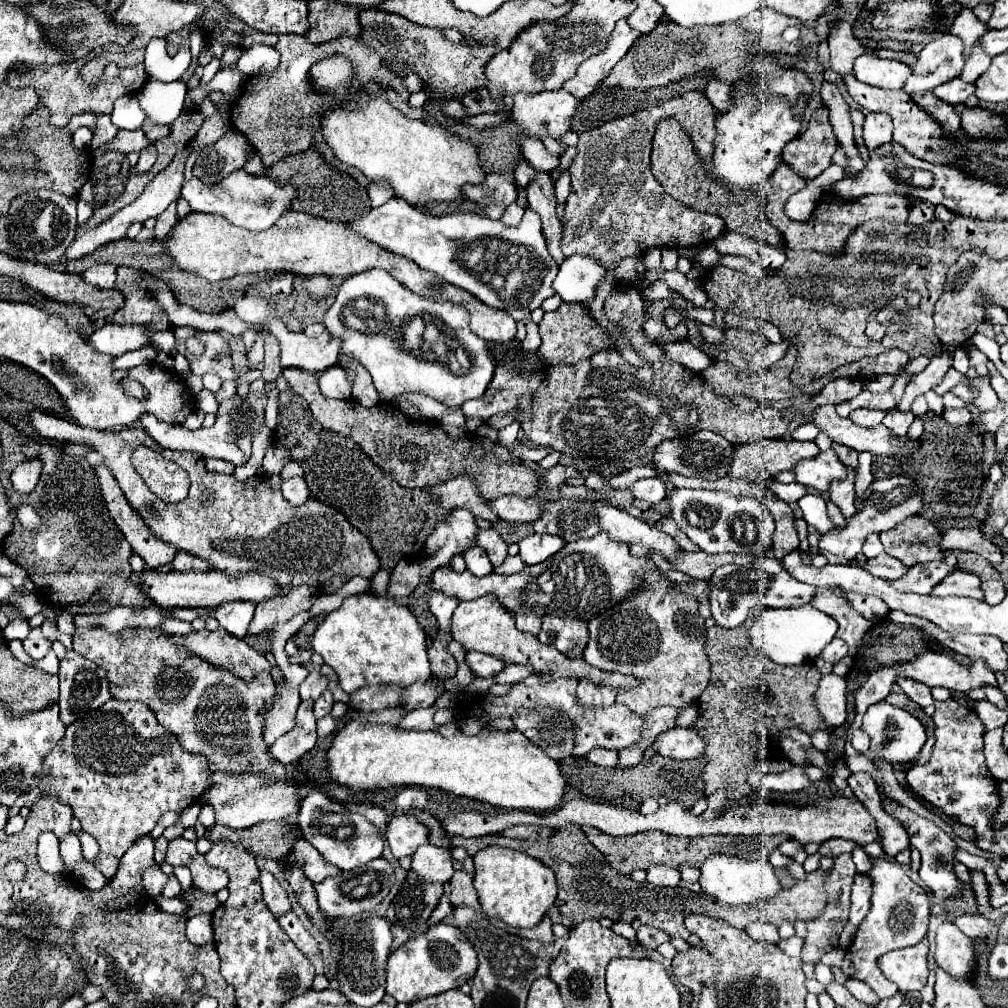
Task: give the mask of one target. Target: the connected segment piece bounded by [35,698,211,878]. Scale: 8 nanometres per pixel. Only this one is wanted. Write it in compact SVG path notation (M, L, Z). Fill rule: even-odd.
M115 698L105 702L99 710L79 718L79 722L73 722L45 758L43 768L47 770L47 776L35 790L37 798L55 796L59 802L71 806L73 816L81 822L83 830L89 832L101 848L95 866L105 878L115 876L121 856L141 836L151 834L161 814L169 810L185 810L191 802L197 802L197 798L211 784L211 772L205 756L185 752L177 738L157 722L155 714L143 702L121 702Z

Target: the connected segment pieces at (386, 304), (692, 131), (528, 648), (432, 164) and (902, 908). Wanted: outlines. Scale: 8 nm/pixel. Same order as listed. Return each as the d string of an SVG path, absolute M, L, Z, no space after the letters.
M379 268L347 278L339 286L331 308L325 312L323 324L329 334L341 340L341 356L359 362L371 374L373 386L383 400L391 400L403 392L421 392L453 408L465 400L483 396L493 378L495 362L487 350L487 342L471 332L469 314L463 306L421 298Z
M687 92L683 96L675 96L655 108L649 108L649 110L641 110L641 112L635 112L631 116L623 116L623 118L617 118L617 120L611 120L599 128L593 128L593 130L587 130L581 134L579 138L579 144L577 144L577 150L579 154L575 156L575 160L571 162L571 194L565 202L565 218L563 218L563 226L561 226L561 250L565 256L571 256L571 254L587 254L587 256L593 256L597 258L603 266L611 266L609 268L609 274L605 276L605 280L599 284L597 288L597 296L591 304L585 304L587 310L593 314L593 318L603 326L607 326L607 330L611 332L613 340L617 340L617 346L619 346L619 354L633 366L645 366L647 360L643 360L631 346L627 340L619 340L621 338L621 330L617 324L609 322L605 318L605 300L609 296L613 296L613 292L621 286L619 280L615 278L615 268L617 264L623 260L623 258L641 258L645 254L647 248L687 248L687 246L703 246L711 240L715 240L719 235L717 231L727 231L725 228L725 222L722 218L710 218L709 212L695 212L675 200L661 200L661 192L653 192L653 174L651 174L651 168L649 168L649 154L651 154L651 142L653 142L653 134L655 134L655 128L657 128L657 122L665 120L665 118L675 118L685 130L687 134L691 136L691 142L695 146L695 152L701 152L703 156L703 150L705 154L713 154L713 140L717 136L717 130L715 130L715 118L717 118L717 112L709 106L709 100L705 98L703 92Z
M491 594L469 600L469 602L459 602L459 606L455 608L455 614L453 614L453 640L463 644L465 650L491 654L507 664L529 664L529 666L533 666L533 670L537 674L543 674L549 680L555 680L555 678L583 680L583 678L587 678L599 686L611 686L611 688L635 688L635 686L639 686L639 680L633 676L597 670L595 666L589 666L585 660L567 658L555 646L545 646L535 636L519 632L515 628L515 618L503 606L499 606L499 600Z
M371 96L367 106L353 112L347 108L325 112L321 134L341 162L355 166L369 180L391 180L395 196L411 204L457 200L463 198L459 188L465 182L479 184L485 180L475 146L447 132L443 126L405 118L385 96Z
M873 860L873 868L869 870L869 876L873 880L873 896L871 896L871 910L861 922L859 930L855 932L853 944L845 952L843 960L843 972L849 978L867 982L879 998L891 998L899 992L899 988L889 982L883 972L877 966L877 960L881 954L905 946L913 946L921 942L921 938L927 932L929 924L929 896L923 892L923 888L913 882L907 876L907 870L899 864L891 864L885 860Z

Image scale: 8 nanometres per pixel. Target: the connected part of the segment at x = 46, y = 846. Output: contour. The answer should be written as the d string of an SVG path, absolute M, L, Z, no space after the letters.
M45 832L43 836L39 836L39 848L37 848L37 858L39 858L39 866L47 872L63 872L63 874L71 874L71 870L65 866L65 862L61 860L59 854L59 840L55 838L55 834Z

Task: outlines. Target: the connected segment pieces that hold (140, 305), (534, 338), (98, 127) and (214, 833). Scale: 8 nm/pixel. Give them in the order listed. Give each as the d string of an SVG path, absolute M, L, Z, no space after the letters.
M117 268L117 286L125 296L125 306L121 312L105 318L109 324L141 324L147 326L151 332L163 332L169 328L165 310L157 304L157 300L139 288L135 282L139 280L141 270L135 268Z
M527 318L527 338L521 342L521 350L523 352L535 352L539 346L541 346L541 338L537 332L537 324L531 318Z
M97 116L97 124L95 124L95 136L91 142L91 148L101 148L107 142L111 142L117 134L117 126L111 122L111 116Z
M261 822L261 824L255 824L247 830L231 830L227 826L213 824L211 828L207 828L205 838L211 842L241 842L245 846L245 850L249 850L253 856L281 860L291 850L291 844L295 842L297 836L295 836L295 826L285 826L283 822Z

